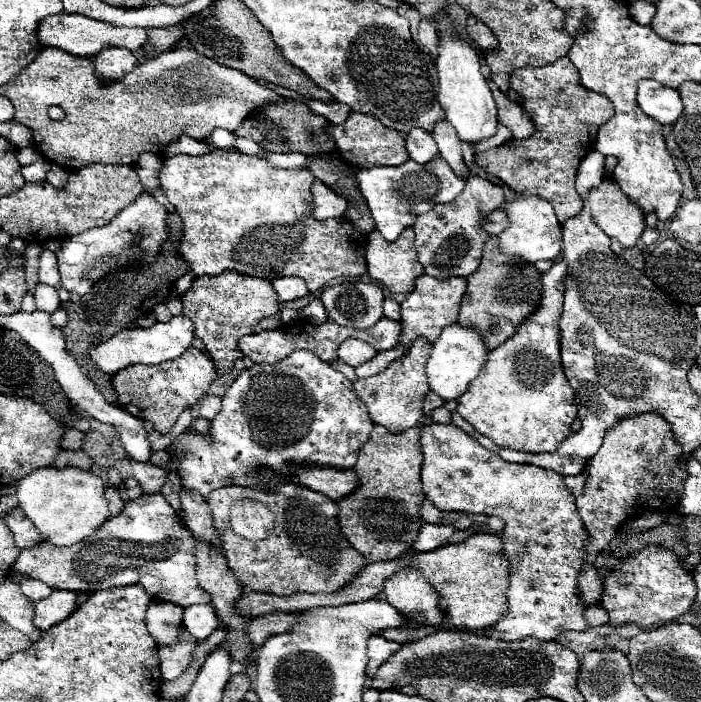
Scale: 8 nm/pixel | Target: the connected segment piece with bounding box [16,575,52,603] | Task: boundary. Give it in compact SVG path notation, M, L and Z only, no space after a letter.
M18 575L16 581L20 583L22 593L24 593L28 599L32 599L34 603L40 601L40 599L46 599L46 597L52 593L52 589L50 589L46 583L42 583L42 581L28 579L28 577L22 577L22 575Z

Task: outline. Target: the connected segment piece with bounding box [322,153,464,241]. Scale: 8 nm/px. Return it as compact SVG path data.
M326 153L326 155L322 155L322 159L328 159L328 161L336 163L338 167L352 171L352 175L358 181L360 193L364 195L366 205L376 221L376 229L390 241L396 241L398 235L406 227L414 225L418 215L428 213L432 209L432 205L448 203L448 201L456 199L464 187L464 179L454 175L454 171L442 159L436 159L430 163L430 173L428 173L426 165L418 167L418 163L414 159L408 159L400 167L372 167L372 169L360 169L360 167L346 165L346 161L342 161L338 153Z

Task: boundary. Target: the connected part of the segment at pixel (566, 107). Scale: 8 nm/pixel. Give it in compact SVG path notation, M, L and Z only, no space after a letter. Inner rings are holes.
M560 57L552 65L538 69L514 69L510 75L510 87L520 95L520 105L528 111L536 131L526 139L508 141L496 149L480 153L476 161L510 189L548 199L558 221L564 223L568 217L582 211L584 201L574 189L576 171L580 161L588 155L586 143L596 143L596 133L600 125L614 115L614 107L604 95L578 85L578 71L568 57Z

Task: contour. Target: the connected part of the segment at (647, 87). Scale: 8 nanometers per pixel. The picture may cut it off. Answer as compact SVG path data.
M650 79L638 83L638 105L660 125L674 125L682 115L682 99L678 91Z

